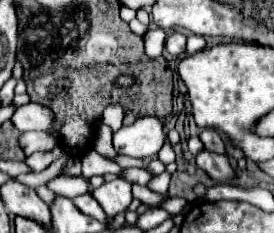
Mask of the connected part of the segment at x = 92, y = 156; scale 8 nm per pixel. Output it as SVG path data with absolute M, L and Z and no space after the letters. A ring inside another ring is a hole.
M89 149L81 159L82 175L87 179L93 176L111 173L119 175L120 178L128 179L129 173L127 169L121 168L115 162L106 159L94 149Z

